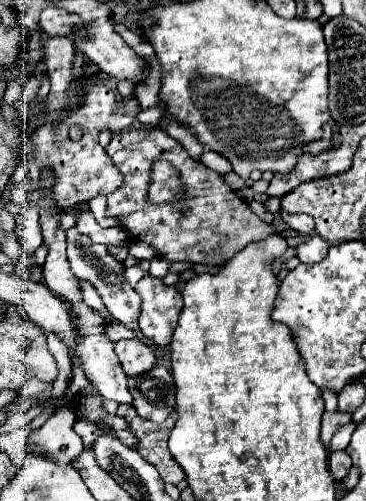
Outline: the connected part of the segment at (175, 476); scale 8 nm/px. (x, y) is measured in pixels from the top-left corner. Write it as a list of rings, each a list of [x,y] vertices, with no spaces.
[[[175,412],[161,424],[145,420],[141,416],[135,416],[133,420],[129,420],[131,432],[139,438],[137,450],[147,462],[151,462],[159,470],[163,482],[169,482],[169,484],[179,484],[185,480],[183,468],[173,460],[167,448],[167,438],[175,426],[175,420],[177,420]]]

